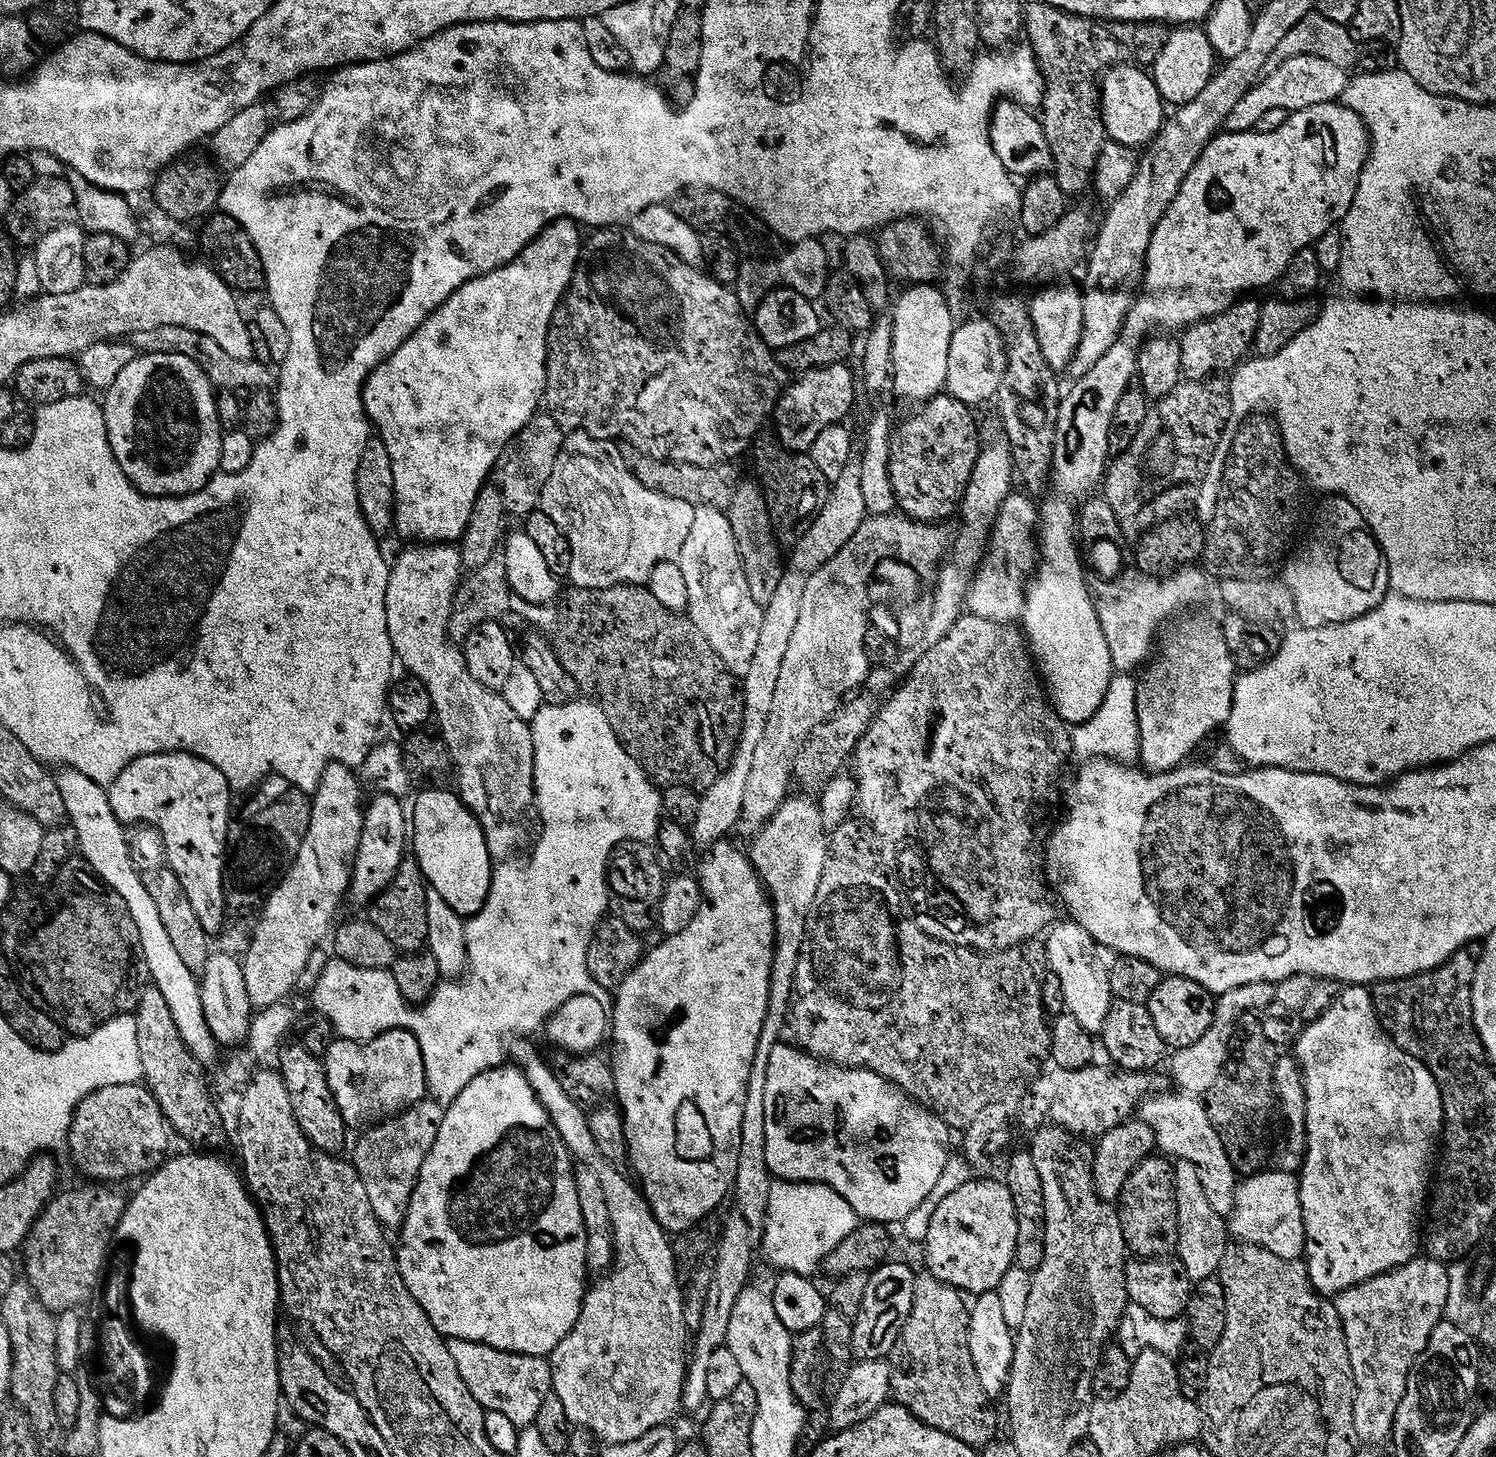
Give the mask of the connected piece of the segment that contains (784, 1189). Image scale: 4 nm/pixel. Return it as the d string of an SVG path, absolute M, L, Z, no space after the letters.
M780 1182L773 1187L768 1203L768 1213L770 1213L770 1234L762 1236L774 1236L780 1230L782 1236L802 1236L802 1234L812 1234L812 1250L816 1250L816 1244L822 1242L822 1248L837 1251L836 1242L844 1234L854 1234L858 1228L858 1218L853 1214L852 1208L832 1189L819 1184L793 1184L791 1182Z

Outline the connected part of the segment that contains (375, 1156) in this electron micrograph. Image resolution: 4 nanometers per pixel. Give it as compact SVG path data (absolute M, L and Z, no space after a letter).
M435 1102L418 1104L403 1116L365 1131L361 1135L364 1137L357 1142L354 1167L360 1181L366 1186L372 1213L381 1225L403 1225L416 1184L420 1180L420 1171L438 1138L444 1114L445 1109Z

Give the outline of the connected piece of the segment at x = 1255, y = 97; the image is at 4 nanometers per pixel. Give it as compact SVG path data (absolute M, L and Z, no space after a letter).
M1298 57L1282 62L1276 72L1268 73L1254 89L1230 113L1225 124L1227 133L1244 133L1255 131L1266 116L1274 112L1289 114L1319 104L1341 101L1352 86L1352 74L1348 68L1332 65L1320 58Z

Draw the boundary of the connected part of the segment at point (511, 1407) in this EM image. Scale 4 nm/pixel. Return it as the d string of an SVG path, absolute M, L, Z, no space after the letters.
M480 1344L459 1345L456 1362L461 1378L470 1394L484 1408L485 1413L497 1412L505 1416L516 1430L535 1425L544 1403L550 1400L552 1391L552 1366L539 1356L512 1356L509 1352L498 1352L483 1348Z

